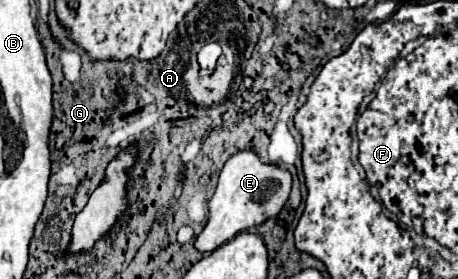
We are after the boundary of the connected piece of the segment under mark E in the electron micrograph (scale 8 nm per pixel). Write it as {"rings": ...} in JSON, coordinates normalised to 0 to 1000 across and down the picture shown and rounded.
{"rings":[[[541,538],[502,559],[480,616],[476,674],[454,724],[454,760],[459,760],[454,803],[445,810],[437,846],[424,860],[428,896],[450,910],[467,903],[472,889],[502,867],[524,832],[568,810],[585,781],[598,781],[624,731],[633,703],[633,674],[638,674],[638,631],[629,609],[572,588],[568,566]]]}

